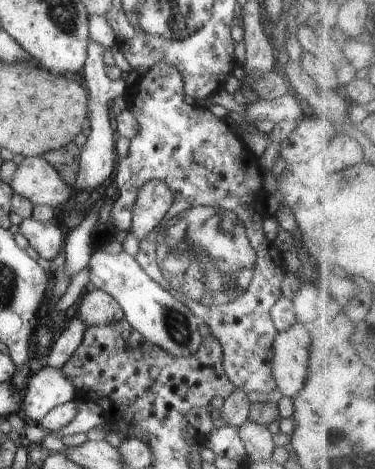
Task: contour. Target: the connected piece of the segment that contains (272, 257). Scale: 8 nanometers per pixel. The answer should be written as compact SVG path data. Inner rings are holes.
M160 62L156 65L153 65L153 68L150 68L148 72L145 74L141 74L137 77L137 81L133 83L133 85L128 85L126 87L126 91L124 92L125 101L128 103L128 111L133 113L135 120L137 121L138 129L137 135L131 139L131 145L129 145L129 151L127 156L125 156L121 161L116 163L117 173L115 173L115 181L117 183L117 189L119 190L119 198L113 204L113 209L111 209L111 219L113 225L115 225L116 230L121 229L121 231L127 231L129 229L129 223L131 223L131 209L133 211L133 203L135 205L135 201L137 199L137 195L139 191L149 183L151 180L159 180L163 181L170 189L171 192L174 194L174 204L172 205L171 209L169 209L168 215L166 216L167 220L161 227L157 227L156 232L147 235L140 241L140 249L137 256L134 259L139 263L140 267L147 273L148 277L151 277L153 281L155 281L158 285L161 285L163 289L166 291L172 292L172 295L178 297L181 302L186 304L190 311L198 318L199 322L205 323L207 327L211 330L212 337L217 339L219 345L221 345L222 353L223 353L223 369L225 369L225 375L229 377L229 381L237 387L237 389L245 391L245 392L252 392L252 391L259 391L259 393L268 393L270 394L276 387L276 382L273 380L272 375L272 357L274 351L274 341L275 337L278 335L275 329L275 325L270 317L270 309L273 307L275 302L282 297L281 291L281 283L285 273L289 270L290 267L294 265L294 262L291 258L292 254L286 254L279 249L275 248L275 245L269 239L267 239L265 231L263 230L263 223L265 219L269 216L268 214L268 207L267 207L267 198L268 192L263 189L263 169L260 167L260 159L252 152L244 139L233 132L233 130L228 126L228 123L225 121L225 118L219 118L213 115L208 108L203 106L193 104L187 105L185 103L185 84L183 77L181 76L181 71L175 67L175 65L170 65L168 62ZM223 211L231 211L237 218L235 219L238 225L244 225L245 228L245 239L249 239L251 243L251 247L255 250L257 255L257 259L254 265L254 274L251 279L251 283L249 283L249 287L243 290L236 290L235 287L231 284L228 276L225 273L220 274L216 271L208 271L205 273L204 271L199 270L193 264L193 253L190 248L190 245L186 244L185 235L187 232L192 230L198 231L202 224L211 216L215 215L218 212Z

